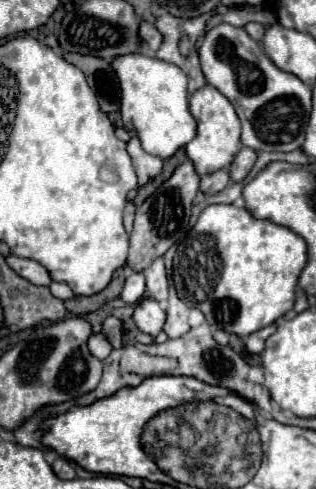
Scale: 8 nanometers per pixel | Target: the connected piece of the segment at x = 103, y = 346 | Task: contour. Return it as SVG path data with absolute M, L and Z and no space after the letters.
M99 332L99 334L93 334L89 338L89 350L93 352L93 356L97 356L99 360L105 360L109 356L109 352L113 350L113 346L109 344L107 340L107 334L105 332Z

